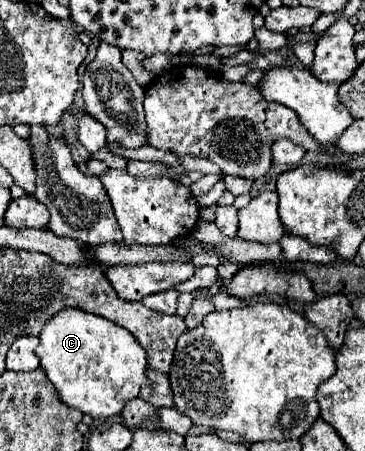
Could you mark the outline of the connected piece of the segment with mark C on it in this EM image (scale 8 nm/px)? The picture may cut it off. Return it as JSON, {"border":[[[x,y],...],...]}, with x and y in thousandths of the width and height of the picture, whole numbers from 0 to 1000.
{"border":[[[167,685],[112,734],[107,743],[112,761],[96,774],[101,792],[112,796],[112,818],[123,823],[129,840],[156,863],[162,889],[216,907],[222,916],[249,920],[266,933],[315,925],[332,916],[332,907],[348,898],[348,889],[370,885],[386,867],[386,858],[403,849],[397,823],[403,823],[403,787],[373,752],[337,725],[310,721],[304,712],[288,712],[282,703],[266,703],[255,694],[211,690],[211,685]]]}

